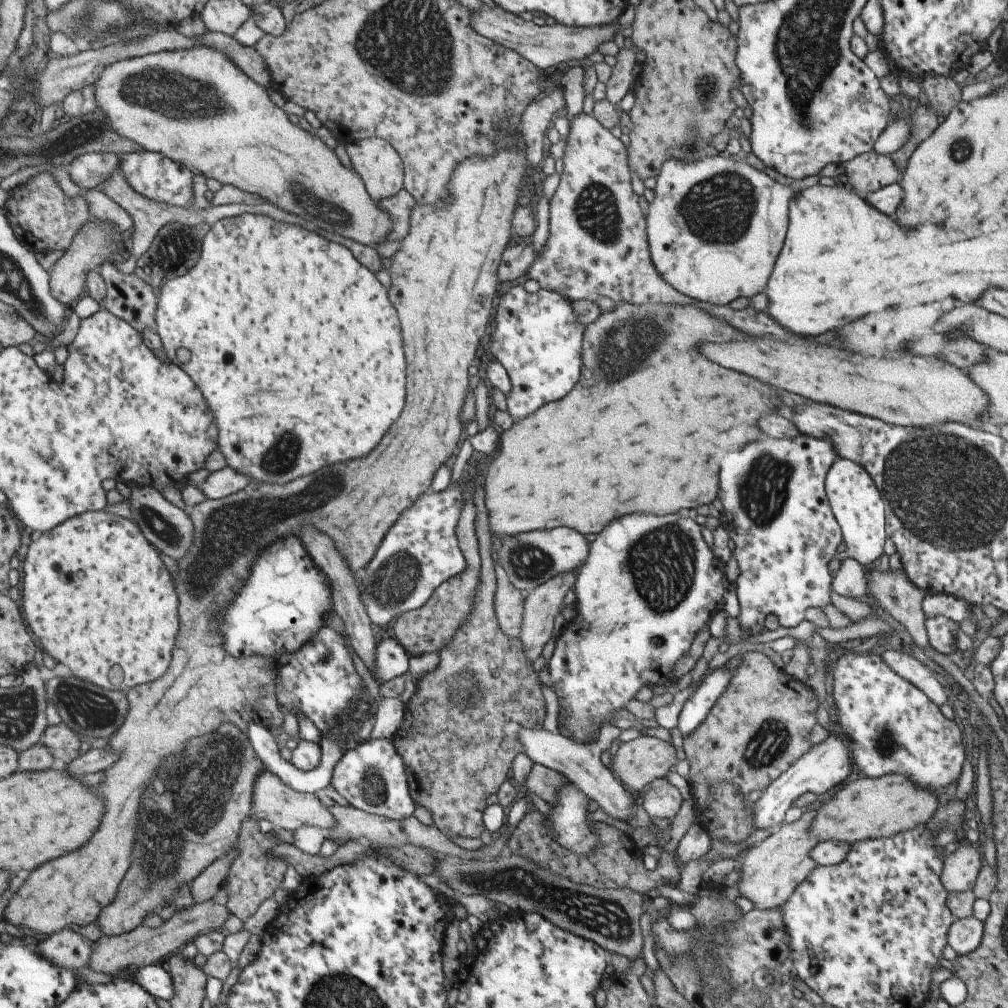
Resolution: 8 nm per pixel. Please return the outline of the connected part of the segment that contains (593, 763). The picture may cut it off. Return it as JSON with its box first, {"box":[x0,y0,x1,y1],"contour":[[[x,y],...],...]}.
{"box":[518,724,640,822],"contour":[[[606,724],[601,727],[599,739],[593,743],[580,743],[575,739],[571,739],[558,732],[548,732],[543,727],[528,730],[522,728],[518,732],[518,740],[524,746],[524,753],[532,760],[533,763],[551,768],[562,774],[568,779],[578,790],[582,790],[582,794],[588,800],[593,800],[598,806],[612,818],[628,822],[634,817],[635,806],[639,803],[640,798],[626,789],[624,784],[614,776],[613,771],[607,768],[600,756],[604,750],[608,750],[620,736],[620,728],[614,725]]]}

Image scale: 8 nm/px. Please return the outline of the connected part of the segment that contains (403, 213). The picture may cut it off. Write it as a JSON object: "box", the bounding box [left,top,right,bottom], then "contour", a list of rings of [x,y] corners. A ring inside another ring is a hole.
{"box":[378,188,416,241],"contour":[[[402,188],[398,194],[384,201],[378,201],[378,206],[382,210],[386,210],[392,218],[392,232],[388,234],[388,241],[399,241],[408,234],[408,220],[410,220],[410,212],[416,206],[414,196],[408,190]]]}

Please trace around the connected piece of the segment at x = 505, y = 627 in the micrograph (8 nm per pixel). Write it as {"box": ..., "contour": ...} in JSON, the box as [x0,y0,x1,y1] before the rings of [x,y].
{"box":[494,561,525,638],"contour":[[[496,561],[494,568],[496,568],[497,582],[496,594],[494,594],[496,620],[508,638],[520,638],[525,599],[522,598],[522,592],[510,584],[506,570]]]}

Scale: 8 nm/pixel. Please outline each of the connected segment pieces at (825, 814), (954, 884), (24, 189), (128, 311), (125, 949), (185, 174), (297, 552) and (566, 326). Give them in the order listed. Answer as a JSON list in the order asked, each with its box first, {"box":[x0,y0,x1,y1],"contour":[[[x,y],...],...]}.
[{"box":[810,774,938,842],"contour":[[[902,774],[863,777],[848,782],[826,804],[820,806],[810,826],[810,836],[820,841],[862,842],[890,838],[916,826],[927,825],[938,809],[938,792],[924,790]]]},{"box":[940,842,982,892],"contour":[[[970,842],[961,843],[958,848],[945,857],[940,880],[948,892],[972,891],[982,860]]]},{"box":[4,172,92,253],"contour":[[[40,172],[34,178],[22,182],[10,193],[4,211],[22,245],[36,253],[46,253],[49,250],[66,252],[80,227],[92,218],[84,195],[78,194],[76,198],[66,196],[50,172]]]},{"box":[98,259,158,334],"contour":[[[112,259],[102,262],[98,271],[102,275],[106,285],[106,296],[104,296],[104,302],[101,305],[102,308],[112,312],[114,316],[125,320],[132,328],[140,332],[148,329],[156,334],[158,332],[158,328],[156,327],[157,291],[146,280],[142,280],[136,272],[125,274],[119,271]]]},{"box":[87,901,231,974],"contour":[[[213,901],[194,903],[194,906],[176,911],[162,926],[155,929],[148,929],[138,925],[132,932],[120,936],[101,936],[93,944],[92,956],[88,960],[87,967],[95,972],[104,974],[118,974],[120,970],[135,967],[143,967],[158,962],[160,958],[168,956],[172,952],[179,952],[181,948],[193,941],[203,930],[212,931],[213,928],[220,928],[231,912],[227,905],[216,904]]]},{"box":[119,151,194,208],"contour":[[[125,151],[120,157],[119,172],[124,175],[128,186],[142,198],[166,204],[166,206],[177,206],[178,208],[188,208],[192,206],[194,200],[194,190],[192,190],[193,172],[183,164],[170,160],[163,154],[152,151]]]},{"box":[218,538,336,674],"contour":[[[286,538],[284,542],[276,542],[274,546],[270,546],[270,550],[266,550],[266,554],[262,554],[258,562],[254,562],[254,568],[242,592],[238,594],[238,598],[234,598],[232,606],[218,618],[222,620],[222,634],[226,636],[224,646],[232,656],[266,656],[277,666],[278,674],[278,666],[286,662],[294,652],[298,652],[306,642],[314,640],[318,630],[326,626],[328,612],[336,613],[336,608],[326,576],[322,576],[322,572],[314,566],[312,558],[304,552],[304,546],[296,538]]]},{"box":[488,286,586,420],"contour":[[[514,286],[500,298],[496,306],[496,318],[494,318],[494,332],[488,342],[488,350],[505,369],[512,382],[512,390],[506,396],[507,413],[519,420],[536,412],[540,406],[564,398],[578,382],[582,374],[582,344],[584,344],[584,332],[586,326],[578,322],[576,312],[572,310],[570,301],[558,292],[539,289],[530,293],[524,286]]]}]

